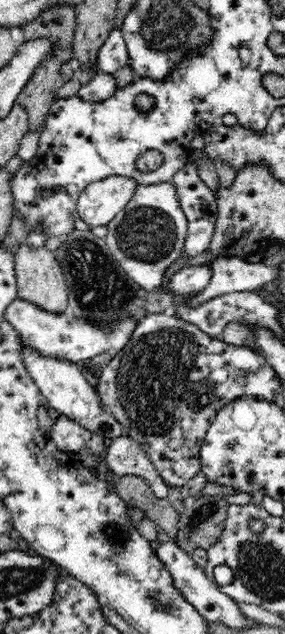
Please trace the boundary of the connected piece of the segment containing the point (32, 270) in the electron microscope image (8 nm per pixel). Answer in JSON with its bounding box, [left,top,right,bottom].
[16,244,68,314]

